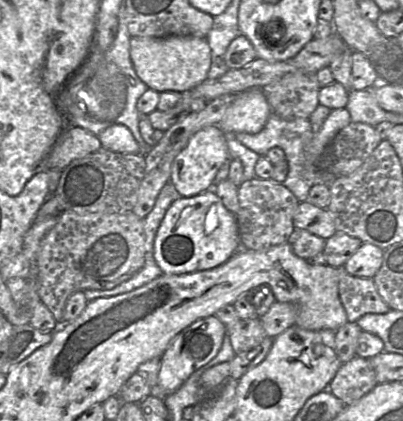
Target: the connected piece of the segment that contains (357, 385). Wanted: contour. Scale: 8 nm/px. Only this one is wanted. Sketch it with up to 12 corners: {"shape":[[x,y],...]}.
{"shape":[[356,355],[330,382],[345,405],[378,384],[370,358]]}

